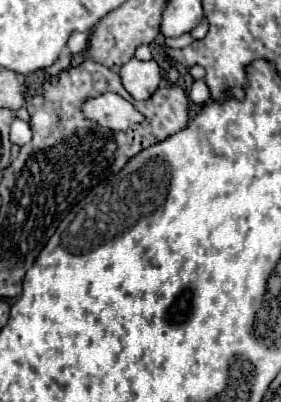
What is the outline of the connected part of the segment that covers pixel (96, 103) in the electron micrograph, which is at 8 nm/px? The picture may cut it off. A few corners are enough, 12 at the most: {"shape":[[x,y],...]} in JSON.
{"shape":[[114,93],[88,99],[84,111],[102,127],[122,131],[142,121]]}

